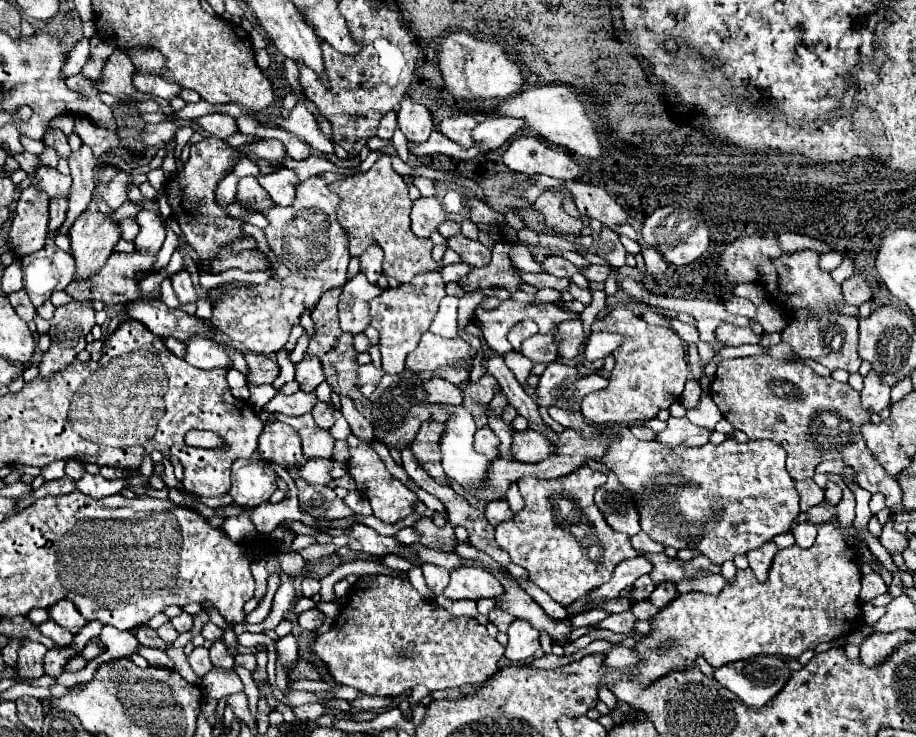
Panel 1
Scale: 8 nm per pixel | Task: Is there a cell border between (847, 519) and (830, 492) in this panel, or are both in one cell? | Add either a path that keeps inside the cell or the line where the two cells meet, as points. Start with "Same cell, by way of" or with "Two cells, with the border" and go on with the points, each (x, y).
Two cells, with the border (828, 481), (837, 483), (843, 489), (843, 498), (841, 499), (841, 502), (837, 506), (834, 506)

